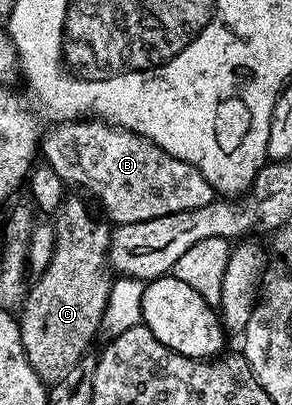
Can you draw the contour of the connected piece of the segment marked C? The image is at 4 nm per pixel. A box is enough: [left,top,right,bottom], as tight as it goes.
[18,198,112,385]

